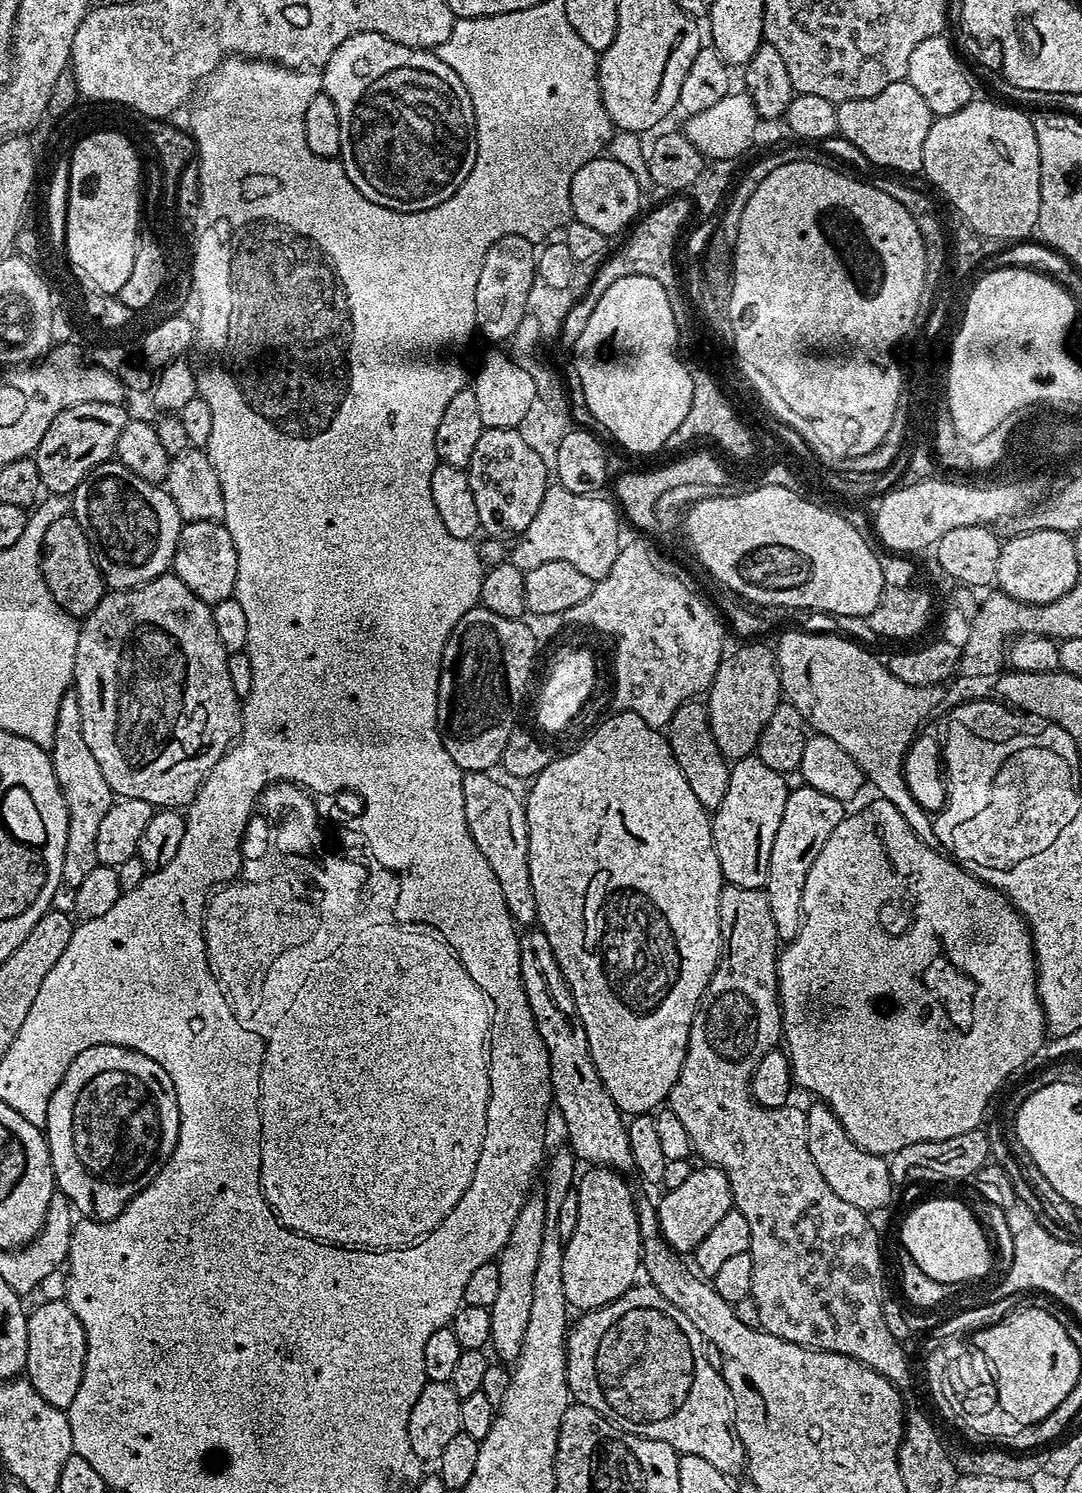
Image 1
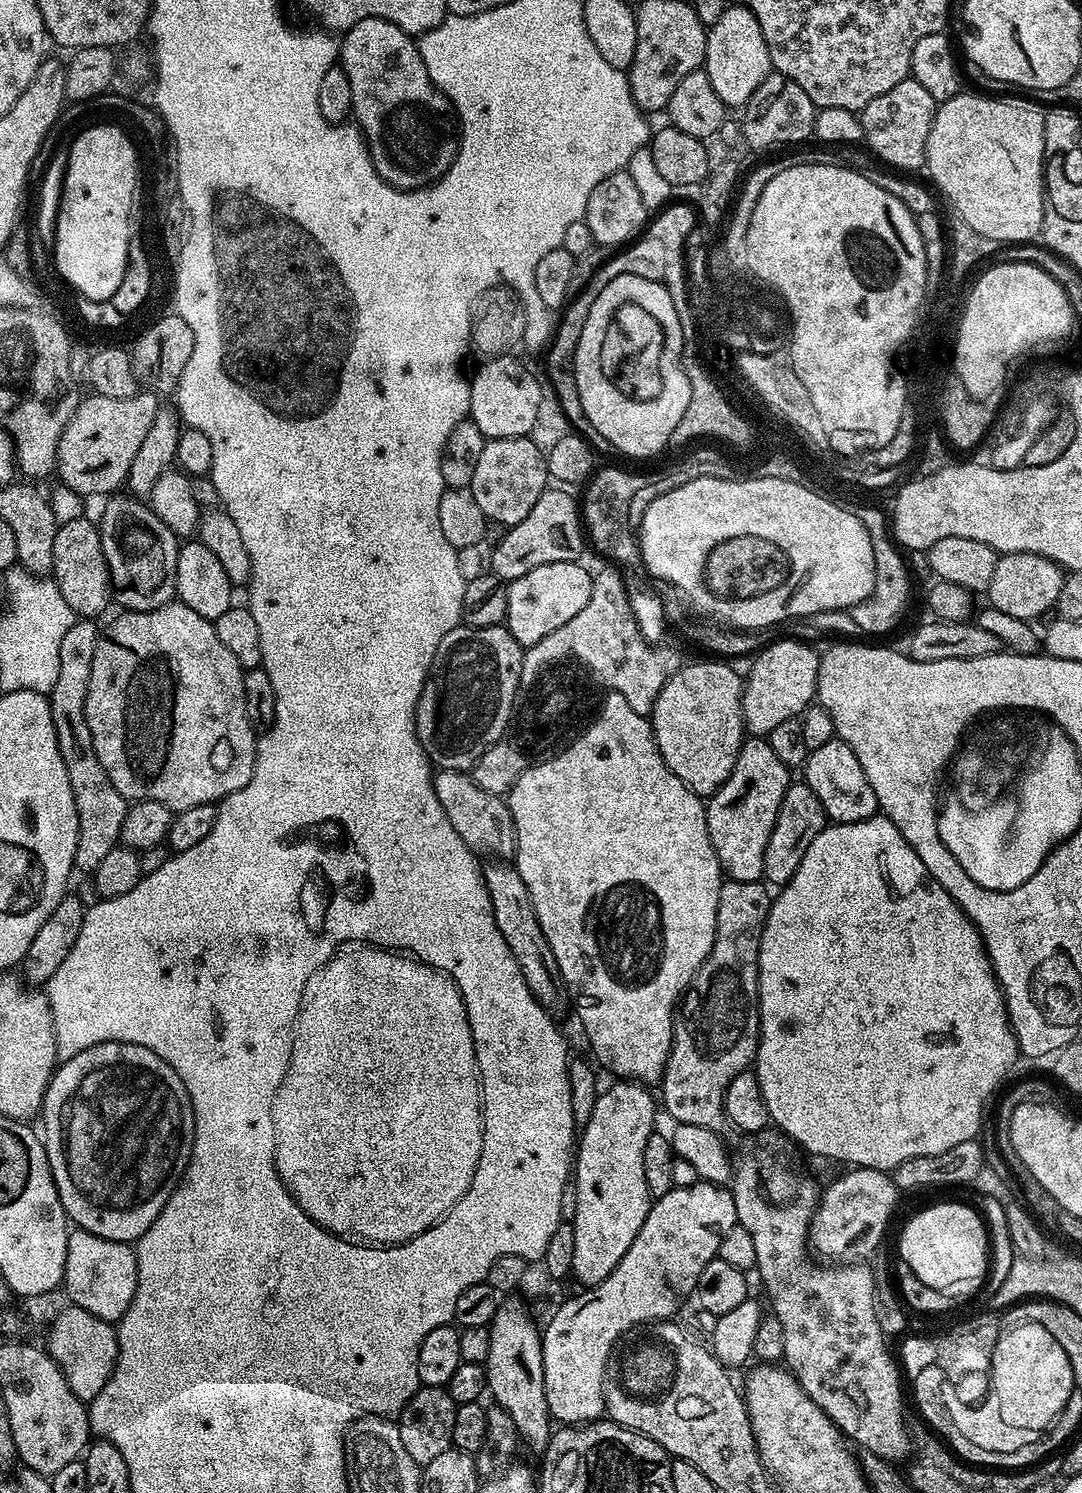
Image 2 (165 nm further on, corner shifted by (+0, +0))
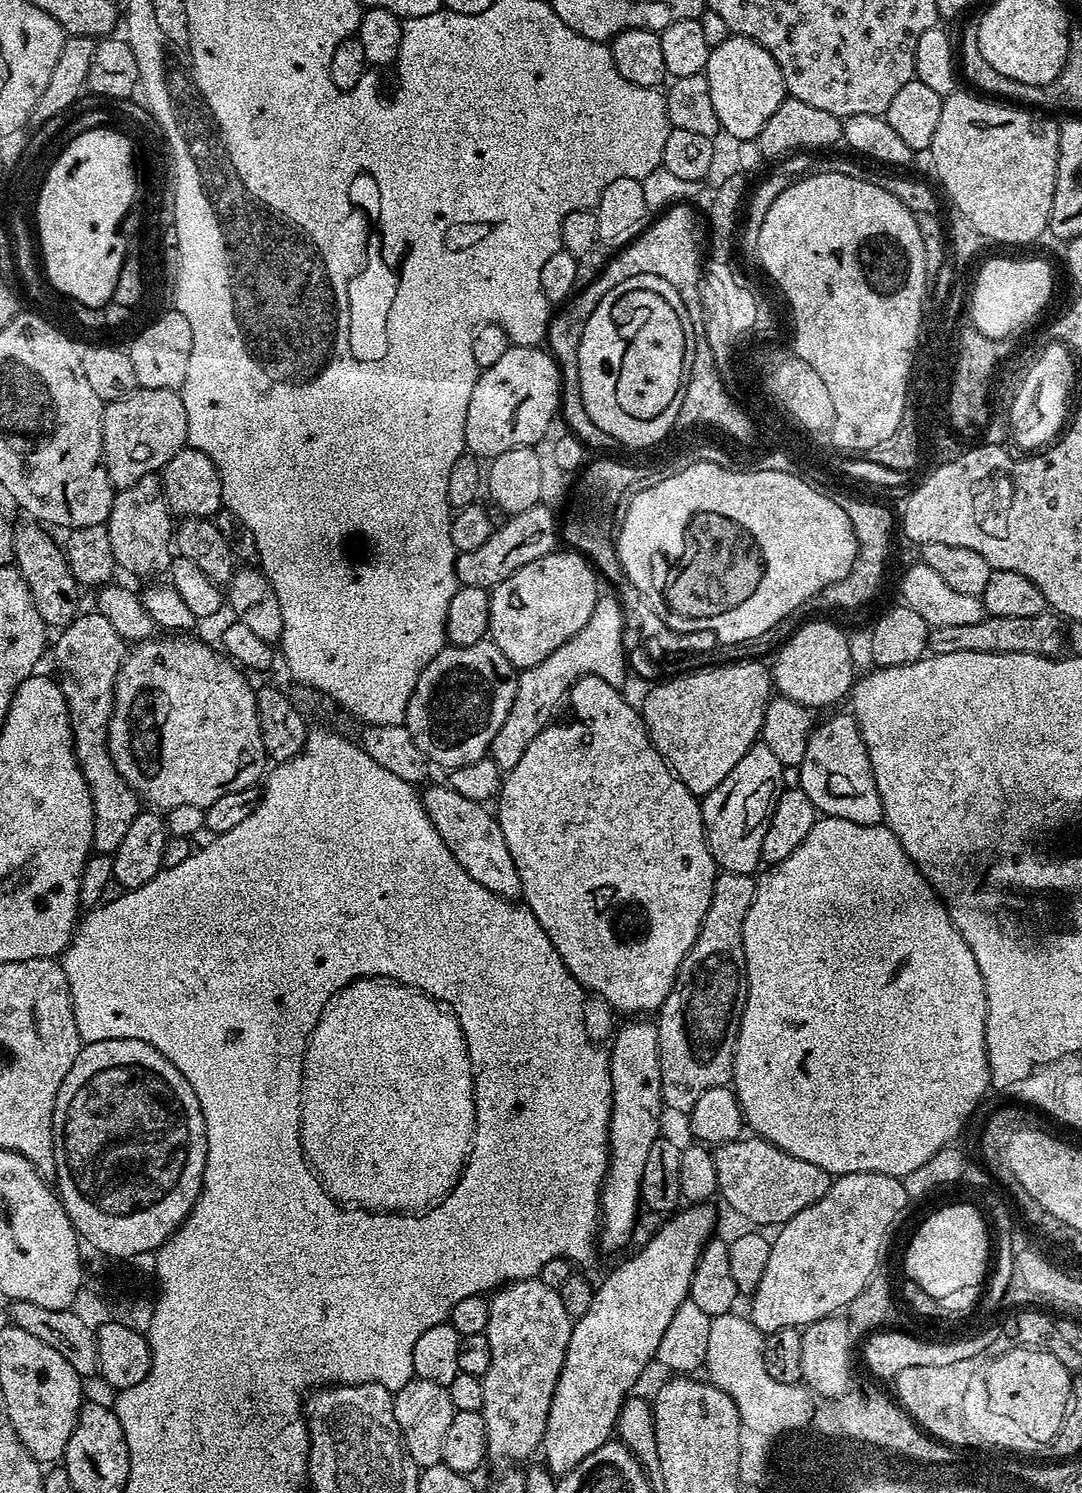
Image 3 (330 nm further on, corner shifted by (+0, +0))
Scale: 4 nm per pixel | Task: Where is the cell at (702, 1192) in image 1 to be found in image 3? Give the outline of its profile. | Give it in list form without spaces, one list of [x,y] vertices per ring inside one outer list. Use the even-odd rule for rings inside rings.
[[[708,1202],[702,1204],[688,1204],[687,1206],[681,1207],[675,1214],[669,1215],[667,1219],[665,1219],[668,1221],[666,1221],[629,1260],[618,1265],[601,1284],[598,1284],[593,1294],[593,1302],[591,1302],[590,1308],[573,1323],[572,1333],[570,1334],[570,1346],[566,1350],[566,1358],[564,1359],[564,1365],[562,1366],[560,1377],[556,1383],[554,1398],[550,1402],[550,1414],[548,1415],[544,1439],[542,1441],[542,1453],[544,1452],[544,1457],[542,1457],[543,1463],[546,1465],[548,1471],[555,1474],[557,1477],[565,1476],[570,1470],[574,1470],[574,1466],[578,1466],[578,1462],[582,1462],[582,1458],[586,1458],[586,1454],[594,1454],[594,1450],[598,1450],[598,1446],[608,1443],[616,1427],[616,1420],[619,1418],[620,1408],[633,1391],[631,1388],[639,1382],[640,1375],[648,1368],[648,1363],[653,1363],[653,1361],[656,1360],[656,1351],[662,1342],[662,1334],[666,1334],[666,1326],[670,1326],[670,1318],[674,1318],[678,1306],[682,1306],[684,1301],[689,1299],[692,1291],[692,1275],[696,1269],[698,1258],[702,1254],[702,1250],[708,1244],[708,1241],[713,1239],[715,1232],[712,1231],[716,1228],[716,1212],[711,1208],[712,1206],[713,1205]]]

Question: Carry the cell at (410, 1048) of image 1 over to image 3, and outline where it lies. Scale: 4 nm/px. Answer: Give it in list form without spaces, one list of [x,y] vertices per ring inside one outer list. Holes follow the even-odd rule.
[[[357,978],[351,984],[341,988],[327,1004],[324,1005],[324,1012],[320,1015],[320,1021],[314,1026],[311,1036],[308,1038],[308,1048],[304,1052],[304,1088],[300,1092],[300,1145],[304,1151],[304,1159],[308,1162],[308,1167],[316,1173],[324,1189],[331,1194],[332,1199],[353,1208],[366,1208],[369,1212],[398,1212],[401,1214],[420,1214],[433,1207],[437,1202],[444,1199],[458,1181],[460,1173],[464,1171],[464,1165],[468,1162],[468,1154],[472,1151],[472,1135],[476,1133],[476,1099],[472,1089],[472,1059],[468,1057],[468,1043],[464,1037],[464,1032],[460,1028],[460,1023],[456,1017],[439,1000],[424,992],[419,992],[417,988],[410,988],[407,984],[398,984],[394,980],[383,978]]]

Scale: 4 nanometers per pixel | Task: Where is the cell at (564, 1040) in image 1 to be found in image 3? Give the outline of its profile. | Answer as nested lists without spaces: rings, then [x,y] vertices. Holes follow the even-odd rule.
[[[447,783],[431,784],[422,792],[424,811],[430,822],[434,822],[434,830],[438,830],[450,854],[454,854],[458,866],[462,866],[462,870],[466,870],[466,874],[470,874],[470,878],[474,878],[478,886],[486,886],[486,890],[504,897],[505,900],[519,901],[522,893],[518,870],[514,866],[514,858],[510,858],[510,846],[506,846],[499,819],[493,813],[491,816],[484,804],[462,798],[462,794],[449,788]]]

